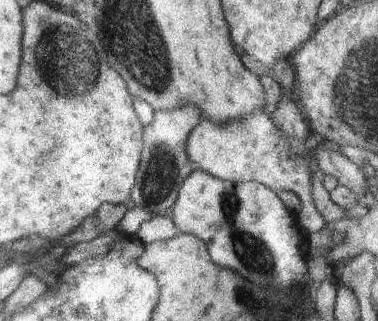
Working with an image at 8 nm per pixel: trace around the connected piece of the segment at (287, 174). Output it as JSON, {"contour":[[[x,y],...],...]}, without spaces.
{"contour":[[[255,109],[241,121],[227,123],[201,123],[189,133],[187,157],[196,167],[226,182],[243,183],[256,181],[275,193],[293,191],[301,200],[302,211],[298,225],[306,236],[326,227],[326,221],[319,213],[317,203],[313,203],[311,178],[315,169],[308,150],[303,155],[291,155],[287,135],[276,126],[271,117],[271,109]]]}

